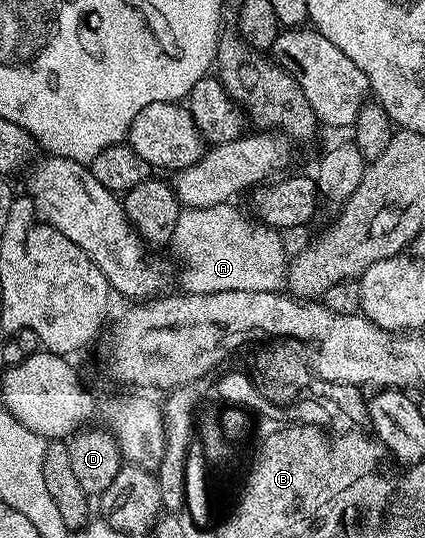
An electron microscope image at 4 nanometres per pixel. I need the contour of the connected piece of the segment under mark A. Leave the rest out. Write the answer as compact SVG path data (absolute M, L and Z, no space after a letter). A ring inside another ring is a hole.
M226 203L215 207L182 208L175 223L171 249L177 252L177 257L185 268L180 287L184 292L271 291L275 293L286 288L287 256L285 257L285 245L281 242L282 234L267 225L254 224L235 206L236 204Z

